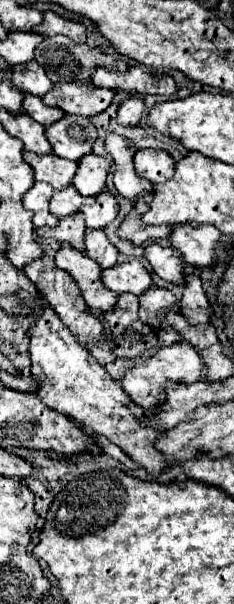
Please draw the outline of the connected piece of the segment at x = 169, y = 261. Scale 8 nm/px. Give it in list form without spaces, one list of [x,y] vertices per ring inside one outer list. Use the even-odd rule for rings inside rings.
[[[151,244],[145,248],[145,258],[151,264],[153,272],[173,284],[183,284],[183,266],[181,266],[181,258],[177,256],[177,250],[173,250],[171,246],[163,248],[159,244]]]

